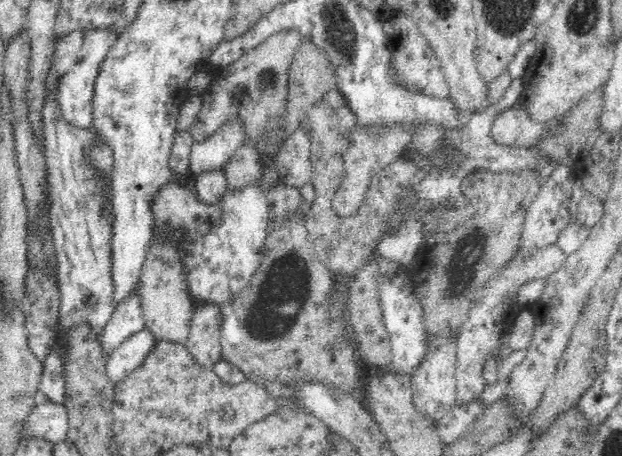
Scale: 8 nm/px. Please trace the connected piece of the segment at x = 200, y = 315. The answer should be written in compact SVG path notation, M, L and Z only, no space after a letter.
M215 303L196 304L184 345L194 361L207 369L213 370L214 365L221 359L221 326L221 306Z

